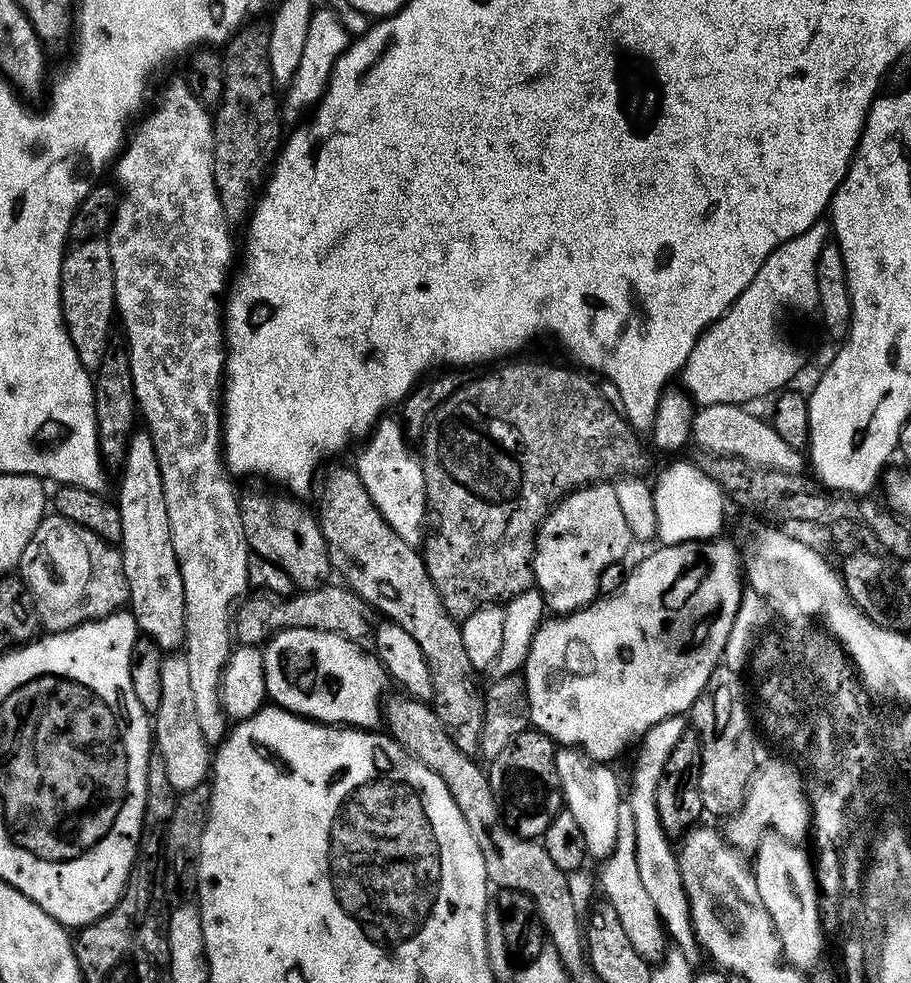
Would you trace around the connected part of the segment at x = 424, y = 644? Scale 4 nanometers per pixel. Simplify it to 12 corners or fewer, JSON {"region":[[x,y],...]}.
{"region":[[356,471],[318,519],[353,596],[418,642],[436,717],[480,751],[484,692],[423,557]]}

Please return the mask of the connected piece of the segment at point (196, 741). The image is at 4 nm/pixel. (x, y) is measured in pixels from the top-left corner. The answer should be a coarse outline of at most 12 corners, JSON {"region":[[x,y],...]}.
{"region":[[162,662],[154,748],[170,786],[194,792],[210,776],[210,745],[194,710],[190,666]]}

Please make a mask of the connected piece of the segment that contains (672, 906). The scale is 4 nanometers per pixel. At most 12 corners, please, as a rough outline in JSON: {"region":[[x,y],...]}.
{"region":[[683,715],[646,730],[626,807],[638,878],[671,943],[698,945],[677,853],[658,818],[658,782],[689,731]]}

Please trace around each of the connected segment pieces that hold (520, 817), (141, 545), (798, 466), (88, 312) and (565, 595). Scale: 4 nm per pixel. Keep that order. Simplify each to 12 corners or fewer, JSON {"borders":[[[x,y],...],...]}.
{"borders":[[[525,730],[487,765],[503,824],[543,837],[564,808],[549,736]],[[147,431],[122,465],[118,551],[137,629],[184,643],[186,598]],[[743,405],[697,409],[691,441],[707,455],[802,475],[801,449]],[[107,239],[60,267],[64,325],[82,366],[110,351],[116,312]],[[569,492],[535,534],[532,579],[552,614],[597,599],[634,544],[618,494]]]}

